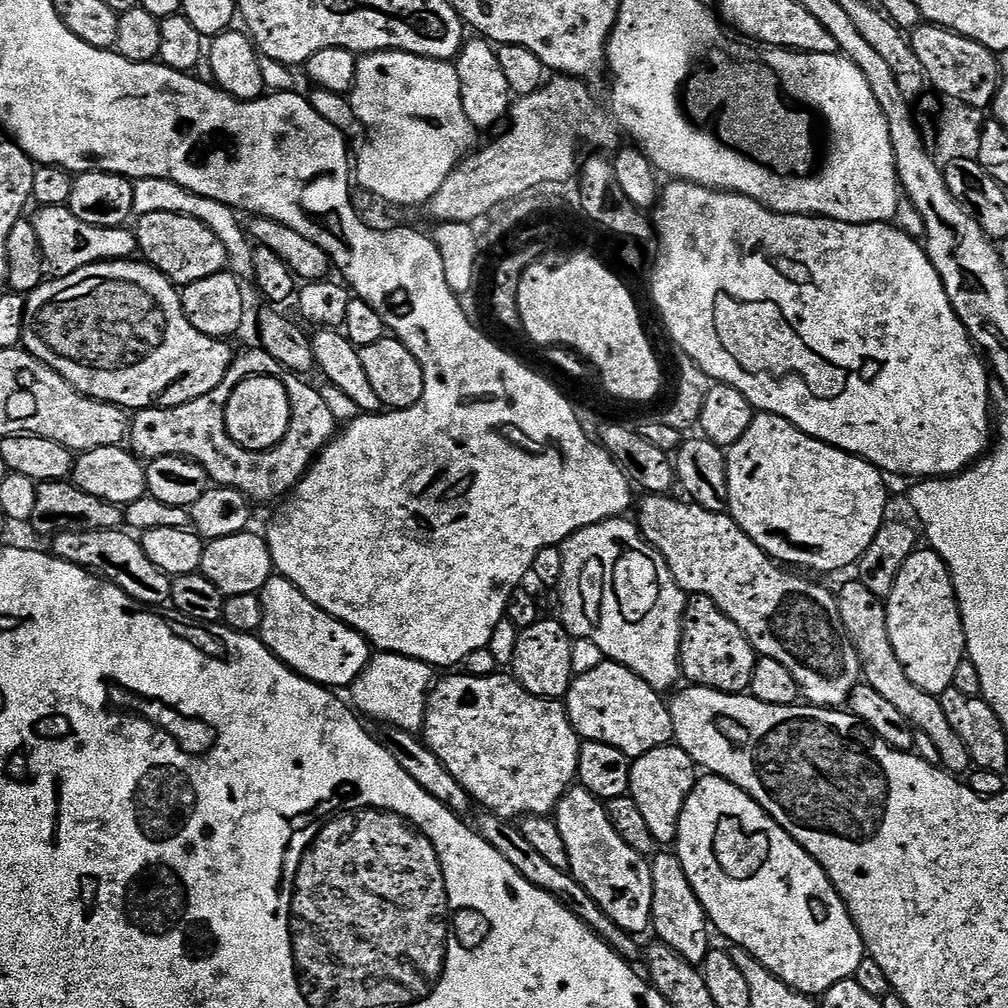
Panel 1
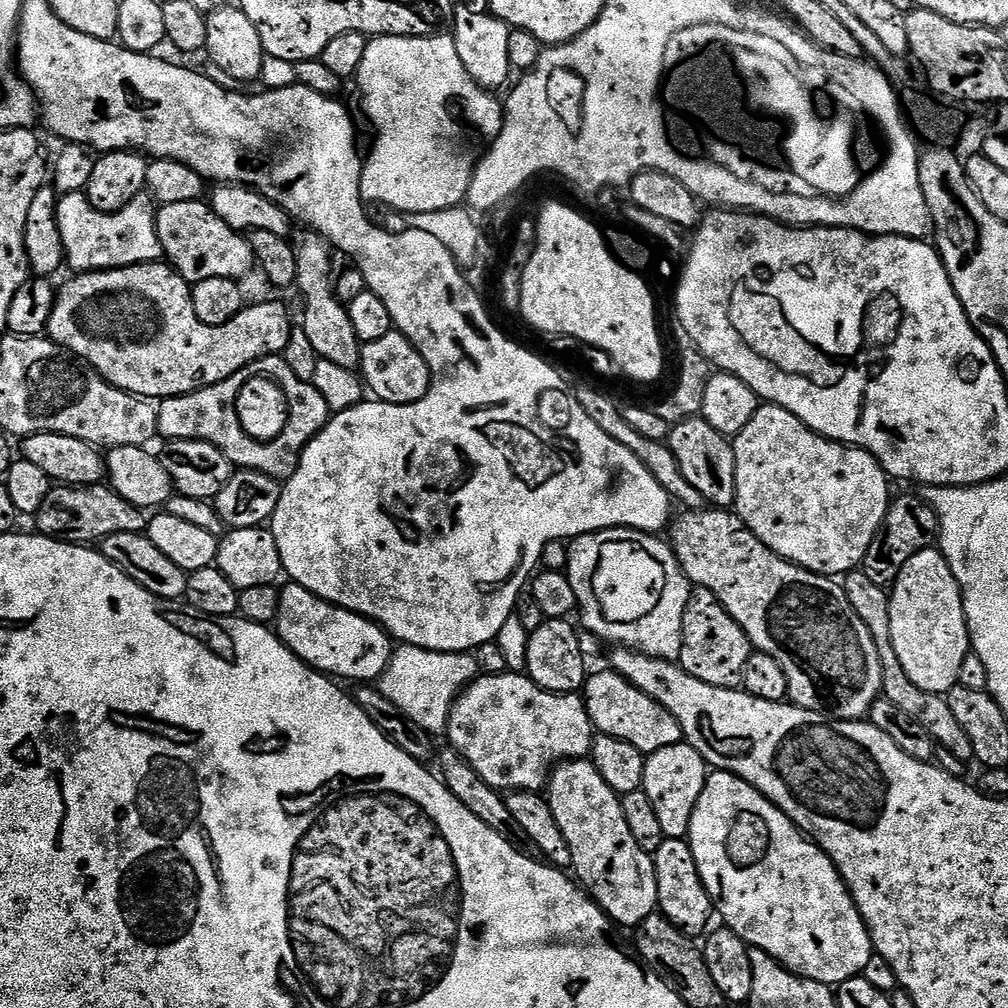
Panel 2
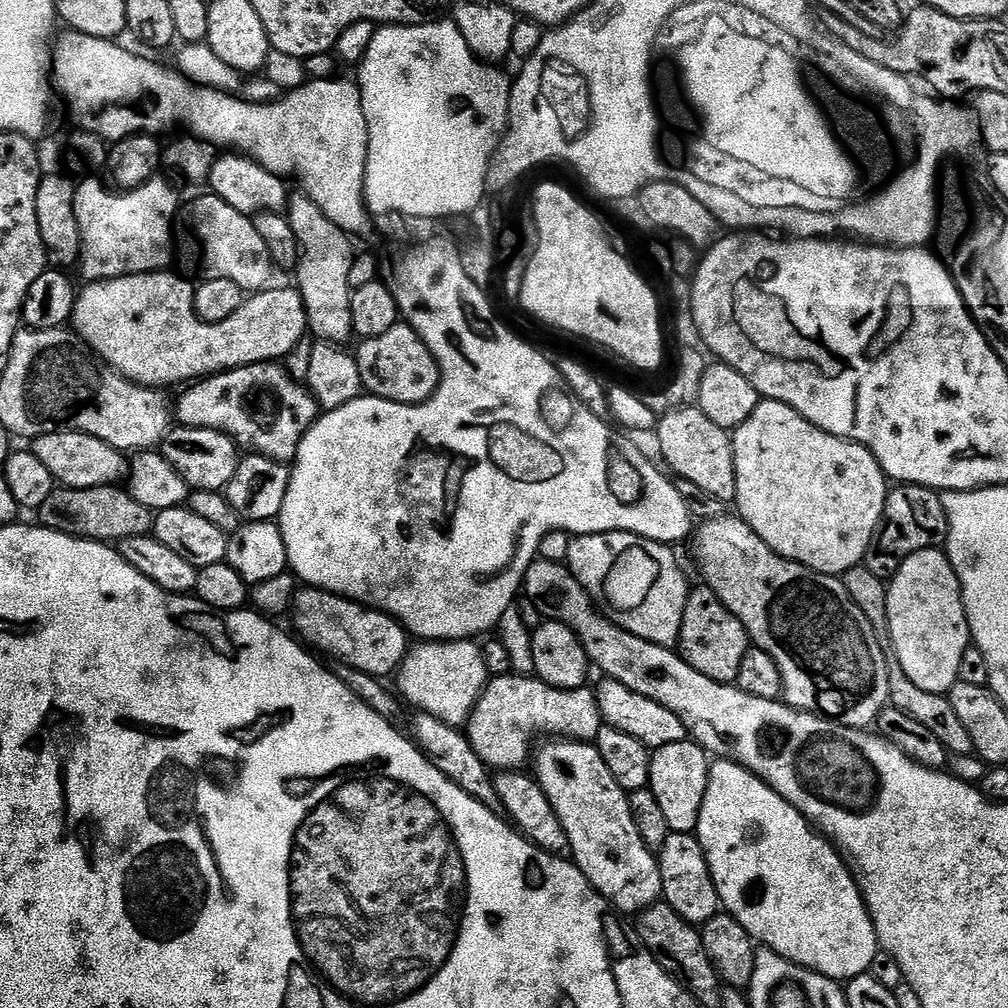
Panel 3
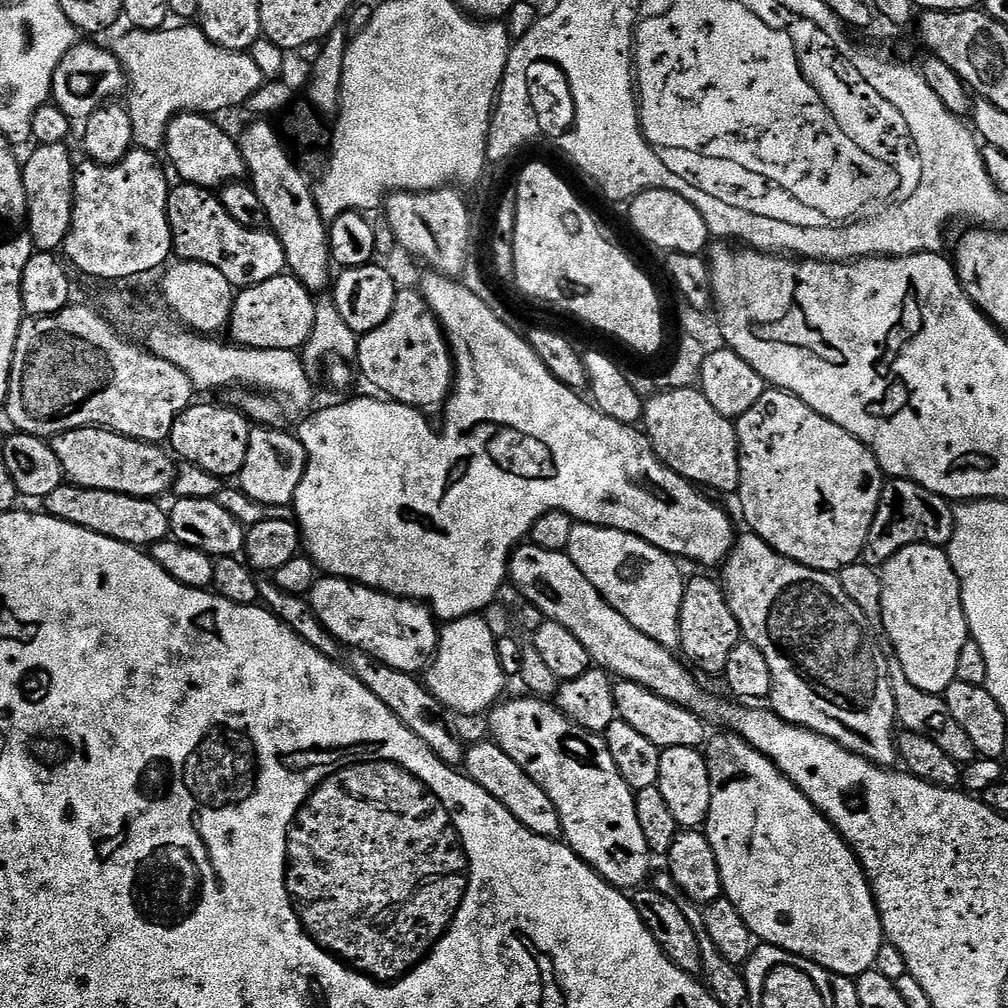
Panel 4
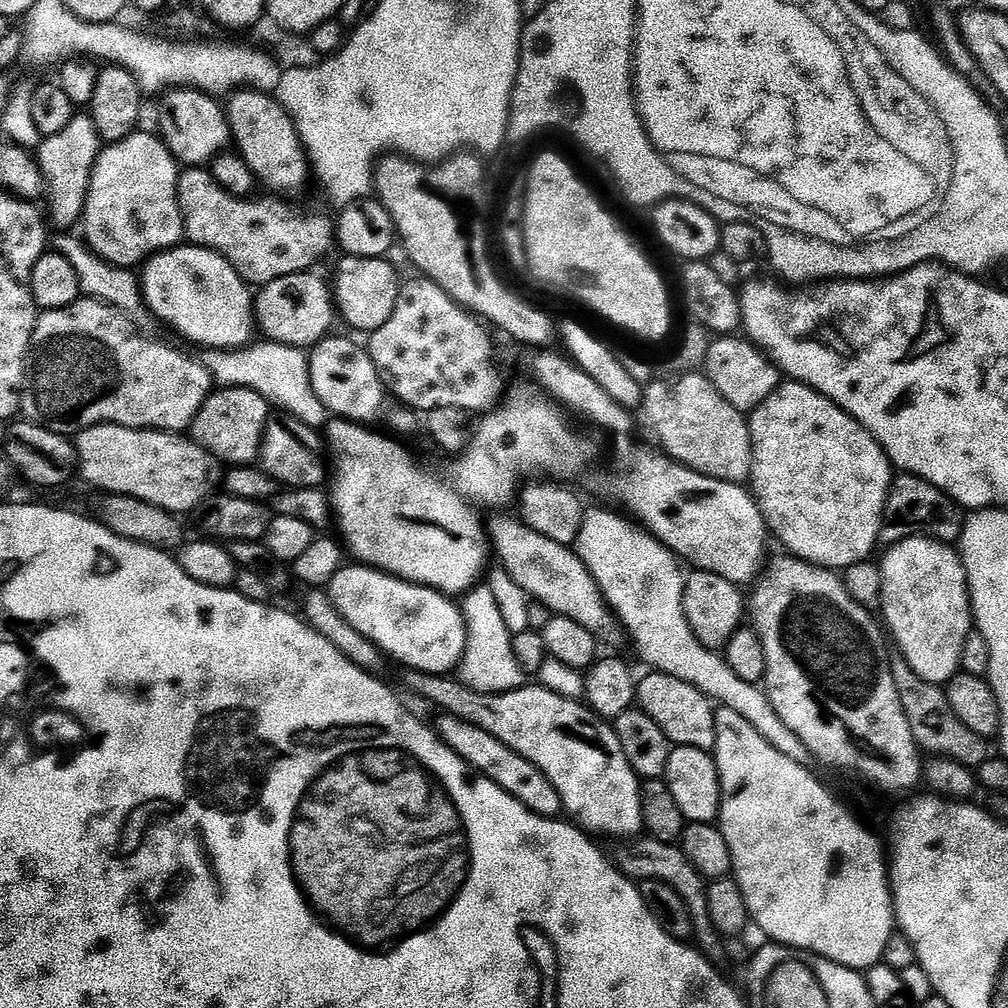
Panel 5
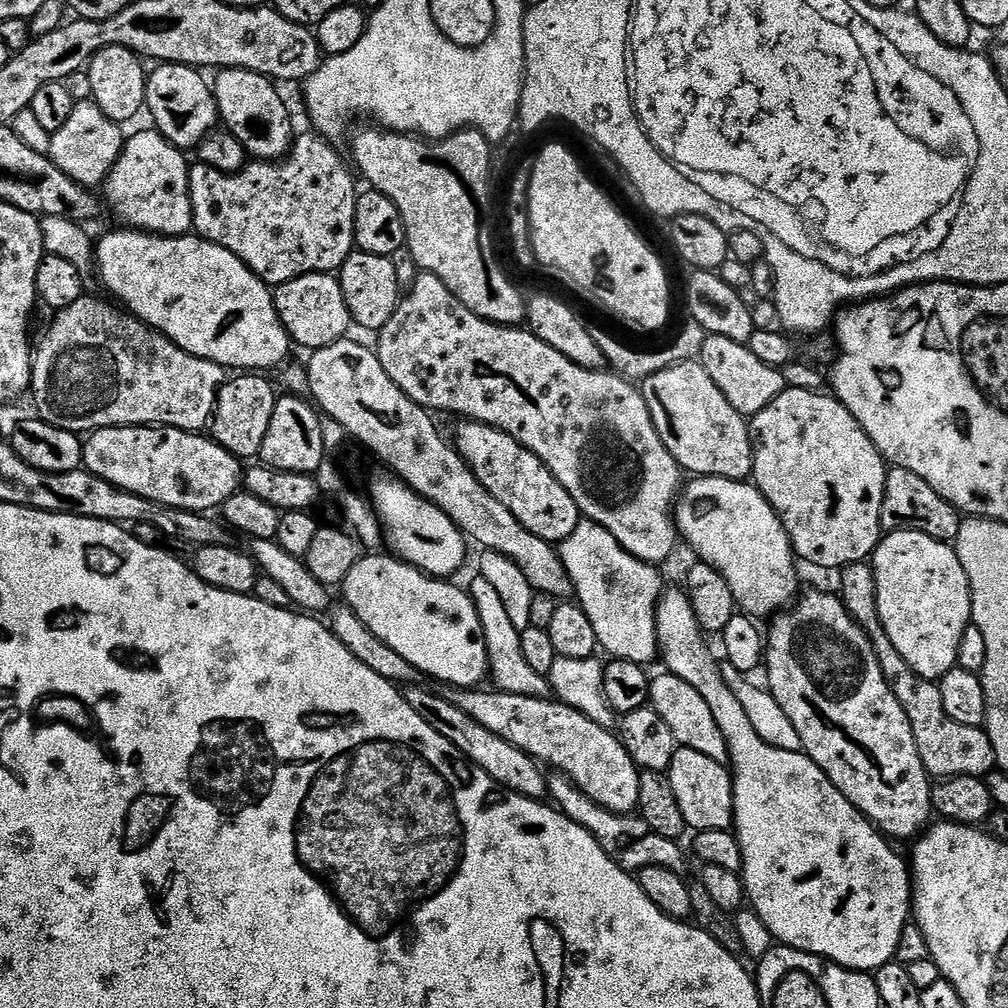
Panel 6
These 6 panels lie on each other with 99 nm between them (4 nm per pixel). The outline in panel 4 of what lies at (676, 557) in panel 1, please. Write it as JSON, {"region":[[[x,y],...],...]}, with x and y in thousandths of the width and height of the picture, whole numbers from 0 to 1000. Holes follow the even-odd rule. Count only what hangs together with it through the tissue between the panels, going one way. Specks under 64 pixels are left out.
{"region":[[[745,526],[739,527],[739,532],[738,529],[731,531],[716,566],[718,592],[732,617],[735,632],[752,641],[764,661],[765,705],[781,718],[815,728],[866,758],[888,759],[891,751],[887,727],[891,715],[885,678],[881,672],[881,651],[873,644],[865,628],[866,620],[859,609],[847,601],[847,593],[835,585],[832,574],[826,568],[801,563],[772,550]]]}

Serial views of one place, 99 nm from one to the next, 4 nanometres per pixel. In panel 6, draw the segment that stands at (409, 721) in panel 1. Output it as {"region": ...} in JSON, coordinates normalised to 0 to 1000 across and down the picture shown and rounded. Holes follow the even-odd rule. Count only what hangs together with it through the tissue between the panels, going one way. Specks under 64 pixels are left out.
{"region":[[[476,569],[466,582],[466,590],[474,605],[474,613],[478,617],[480,626],[480,641],[484,645],[483,662],[488,663],[488,671],[492,674],[491,682],[498,687],[514,688],[515,690],[545,689],[545,677],[542,671],[534,669],[522,658],[522,652],[518,649],[518,637],[516,636],[516,623],[513,616],[506,609],[502,609],[502,601],[498,593],[494,593],[494,585],[482,577],[482,573]]]}

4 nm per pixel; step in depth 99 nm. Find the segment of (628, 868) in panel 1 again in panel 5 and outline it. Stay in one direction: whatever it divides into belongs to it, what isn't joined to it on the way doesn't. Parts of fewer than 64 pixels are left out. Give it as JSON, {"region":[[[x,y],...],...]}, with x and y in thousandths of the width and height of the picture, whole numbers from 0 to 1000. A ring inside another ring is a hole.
{"region":[[[408,665],[400,669],[402,681],[411,689],[426,694],[431,701],[438,702],[438,707],[482,724],[482,728],[506,740],[522,756],[534,760],[546,772],[550,784],[554,784],[557,803],[564,806],[563,809],[580,826],[588,830],[608,829],[615,833],[611,835],[619,835],[622,829],[631,831],[639,825],[635,799],[637,775],[625,756],[621,756],[610,721],[596,714],[575,694],[556,691],[532,677],[509,687],[477,688],[468,687],[444,669],[432,671]]]}

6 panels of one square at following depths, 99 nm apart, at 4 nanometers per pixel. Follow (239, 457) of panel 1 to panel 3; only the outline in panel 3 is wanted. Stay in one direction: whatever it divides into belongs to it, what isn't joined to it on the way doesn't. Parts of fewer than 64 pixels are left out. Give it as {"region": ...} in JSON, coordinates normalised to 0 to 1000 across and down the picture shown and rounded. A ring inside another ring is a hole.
{"region":[[[270,359],[227,365],[225,369],[195,376],[183,387],[179,398],[173,401],[173,413],[180,422],[222,429],[239,445],[279,458],[293,457],[296,442],[315,412],[314,399],[306,385],[285,377],[278,363]],[[258,392],[270,400],[263,409],[254,409],[250,402],[250,393]]]}

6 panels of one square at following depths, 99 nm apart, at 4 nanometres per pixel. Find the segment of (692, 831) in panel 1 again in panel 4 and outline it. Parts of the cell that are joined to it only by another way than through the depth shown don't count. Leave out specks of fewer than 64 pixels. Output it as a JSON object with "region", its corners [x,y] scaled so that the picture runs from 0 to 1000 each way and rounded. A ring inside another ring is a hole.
{"region":[[[717,725],[711,730],[703,729],[700,734],[700,753],[704,768],[704,804],[702,805],[702,814],[697,819],[697,824],[700,826],[704,840],[711,852],[717,881],[716,889],[728,897],[732,907],[751,934],[767,937],[782,943],[784,947],[800,950],[819,962],[829,964],[832,968],[848,970],[855,967],[856,964],[866,963],[869,959],[871,942],[879,934],[877,920],[873,914],[873,905],[869,901],[869,892],[865,890],[865,881],[861,877],[853,852],[845,844],[844,839],[834,831],[833,824],[810,803],[808,796],[804,796],[804,792],[800,792],[800,788],[788,776],[784,776],[770,763],[767,754],[762,754],[755,746],[745,742],[731,726]]]}

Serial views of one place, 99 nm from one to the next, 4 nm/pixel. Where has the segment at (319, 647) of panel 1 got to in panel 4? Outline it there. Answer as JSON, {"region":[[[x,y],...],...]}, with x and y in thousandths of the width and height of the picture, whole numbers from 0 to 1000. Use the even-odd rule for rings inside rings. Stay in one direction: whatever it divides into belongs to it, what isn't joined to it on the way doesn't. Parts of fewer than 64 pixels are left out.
{"region":[[[324,569],[312,577],[304,594],[321,625],[342,644],[367,649],[391,665],[420,668],[433,649],[437,636],[435,616],[424,599],[401,595],[376,587],[374,583]]]}

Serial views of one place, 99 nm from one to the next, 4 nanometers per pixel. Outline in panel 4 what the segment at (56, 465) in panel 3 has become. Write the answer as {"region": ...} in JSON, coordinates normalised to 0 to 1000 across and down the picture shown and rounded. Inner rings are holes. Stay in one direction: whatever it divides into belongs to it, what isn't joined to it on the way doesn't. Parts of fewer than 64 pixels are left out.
{"region":[[[78,425],[63,429],[50,437],[54,450],[58,452],[58,458],[62,460],[64,473],[70,479],[82,484],[93,486],[113,486],[130,492],[142,492],[144,494],[159,494],[163,487],[170,485],[175,479],[176,457],[169,451],[166,443],[159,440],[147,440],[143,437],[131,437],[128,433],[122,433],[116,429],[110,429],[108,425]]]}

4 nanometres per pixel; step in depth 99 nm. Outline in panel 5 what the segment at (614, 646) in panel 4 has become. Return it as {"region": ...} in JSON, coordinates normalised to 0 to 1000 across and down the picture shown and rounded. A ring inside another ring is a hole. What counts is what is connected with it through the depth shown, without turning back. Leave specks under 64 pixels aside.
{"region":[[[515,515],[490,516],[482,522],[486,533],[486,544],[496,555],[495,563],[531,598],[542,601],[549,611],[561,611],[573,621],[579,621],[585,629],[598,633],[613,623],[613,616],[606,603],[599,598],[598,591],[581,565],[578,558],[564,541],[546,538],[530,526],[526,526]]]}

